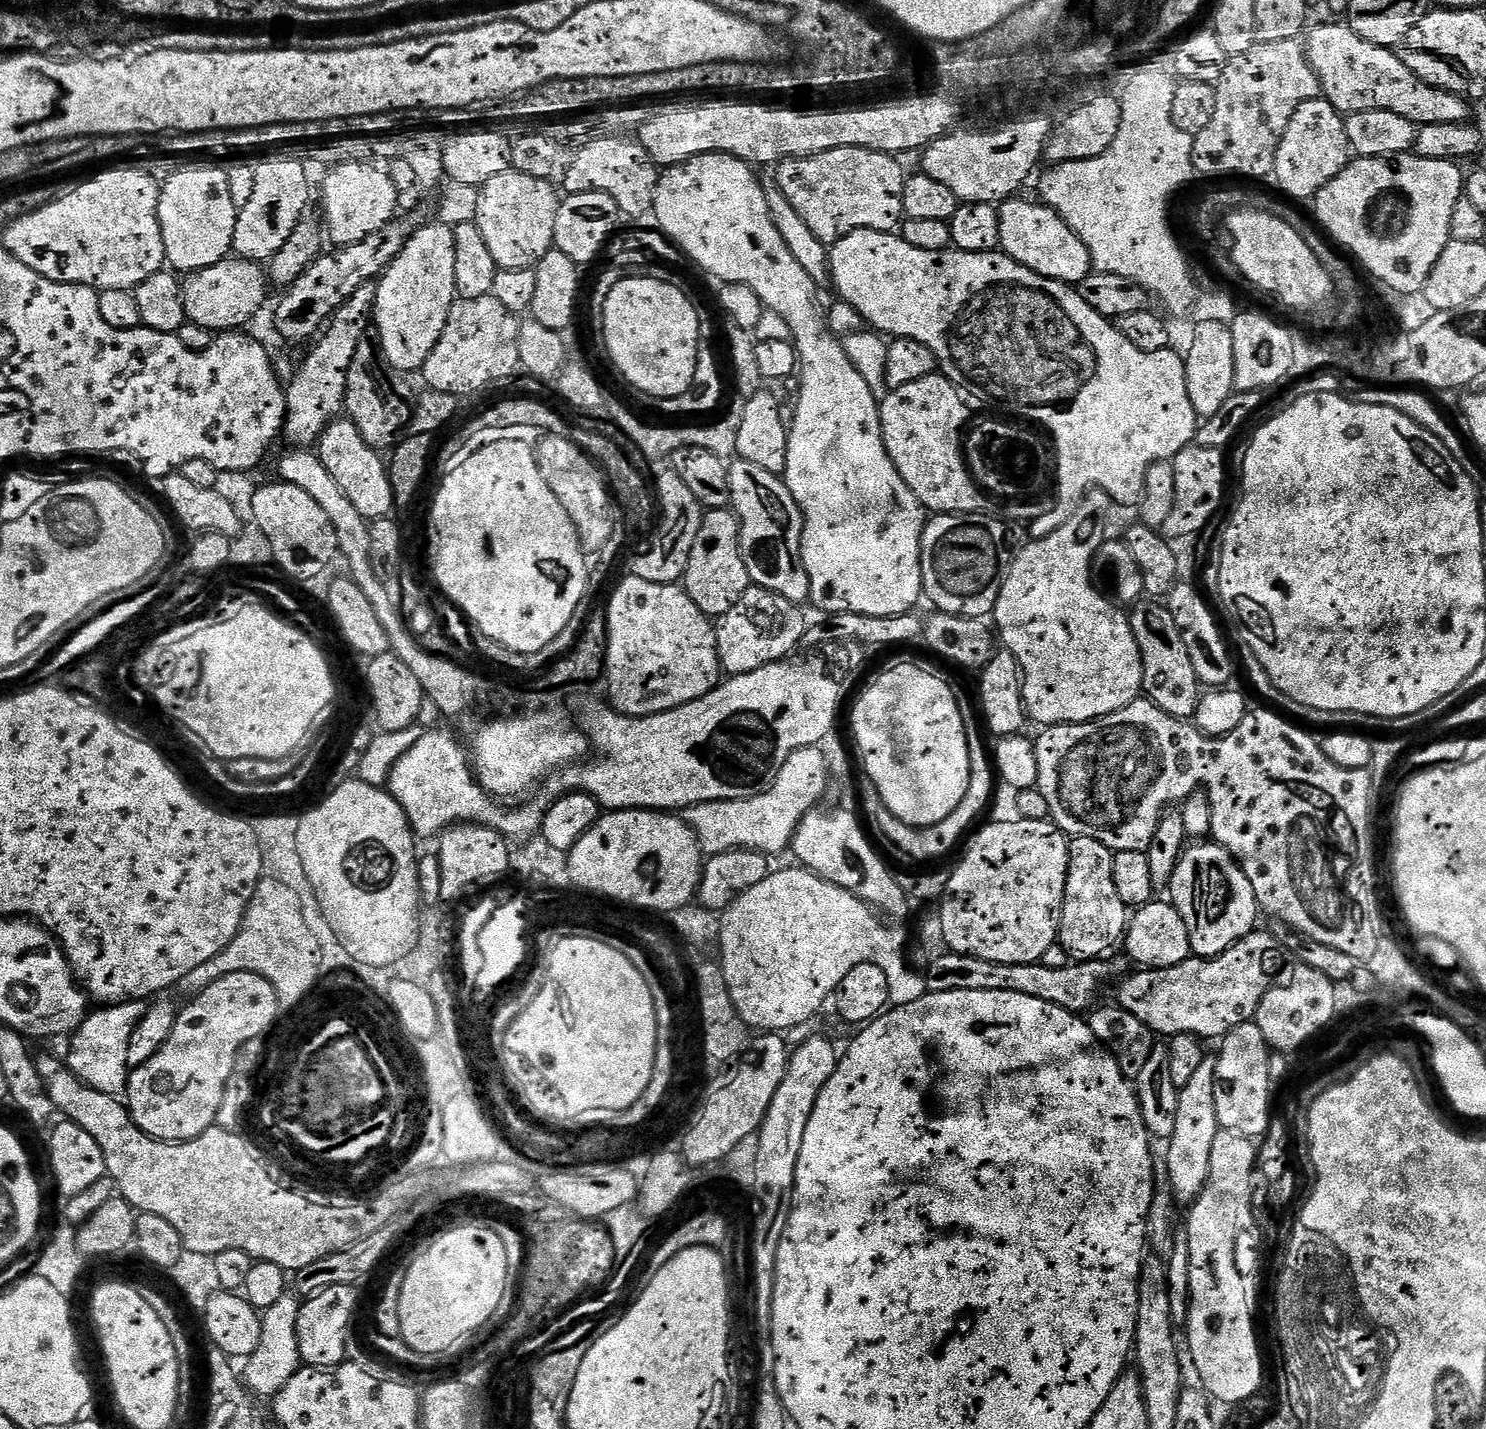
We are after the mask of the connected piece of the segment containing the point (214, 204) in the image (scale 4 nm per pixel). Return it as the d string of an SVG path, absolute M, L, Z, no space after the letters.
M223 167L184 168L174 173L168 181L163 181L158 202L165 261L173 264L171 267L177 273L187 274L225 259L232 252L237 211Z

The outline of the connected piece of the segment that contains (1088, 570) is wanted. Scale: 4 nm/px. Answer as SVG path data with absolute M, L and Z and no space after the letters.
M1094 488L1084 497L1080 507L1076 513L1066 521L1062 526L1058 526L1058 530L1054 530L1054 534L1046 534L1046 538L1041 540L1029 539L1028 545L1017 554L1011 557L1010 563L1007 565L1006 571L1003 573L1000 582L1000 593L998 594L998 602L994 613L995 631L998 633L1000 640L1005 649L1014 654L1014 658L1020 667L1022 677L1022 687L1024 690L1024 710L1029 717L1032 716L1040 723L1040 726L1050 724L1085 724L1091 720L1102 718L1106 714L1114 714L1118 710L1122 710L1126 706L1130 706L1141 695L1143 686L1143 664L1142 654L1139 653L1138 642L1135 641L1134 631L1131 630L1131 622L1129 617L1121 609L1117 607L1111 599L1107 600L1098 589L1092 588L1092 560L1097 559L1100 547L1104 544L1108 532L1108 515L1114 509L1114 502L1110 498L1110 494L1106 494L1100 488Z

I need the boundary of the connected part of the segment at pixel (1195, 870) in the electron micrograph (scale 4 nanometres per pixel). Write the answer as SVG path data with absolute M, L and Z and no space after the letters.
M1196 842L1185 847L1174 870L1171 892L1170 903L1182 914L1182 922L1186 922L1193 957L1220 956L1257 927L1254 886L1250 886L1250 878L1236 865L1236 859L1218 843Z

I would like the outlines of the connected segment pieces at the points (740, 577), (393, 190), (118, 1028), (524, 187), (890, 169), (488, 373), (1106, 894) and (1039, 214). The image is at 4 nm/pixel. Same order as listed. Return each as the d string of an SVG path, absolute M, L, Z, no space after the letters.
M728 508L705 511L702 530L694 538L694 550L690 550L690 562L684 571L682 587L688 596L709 618L718 618L746 594L750 587L746 562L740 549L740 520Z
M337 164L325 172L328 173L320 188L320 196L324 199L322 224L326 229L327 239L333 245L347 246L362 242L362 238L378 234L382 226L397 219L396 207L402 200L402 194L383 167L375 164Z
M127 1000L125 1004L101 1007L101 1012L89 1011L79 1028L71 1033L72 1049L66 1055L66 1066L83 1084L90 1085L94 1090L117 1098L123 1097L130 1075L130 1034L134 1034L138 1022L148 1009L149 1005L143 1000Z
M518 171L497 174L480 185L475 224L490 249L497 268L522 270L535 268L546 254L553 251L554 222L558 218L561 197L551 179L530 177Z
M835 148L822 154L801 156L791 160L781 160L774 168L776 184L786 194L790 206L798 212L802 222L818 234L818 238L829 246L854 230L878 230L895 233L905 219L902 206L902 190L906 179L906 171L899 164L897 157L890 152L866 150L865 148Z
M492 295L457 299L446 318L446 330L442 330L438 346L430 350L430 358L424 363L424 384L434 391L465 398L499 380L510 379L520 368L520 326L517 313L506 310Z
M1073 836L1068 841L1068 873L1066 874L1066 894L1064 895L1064 905L1060 915L1060 935L1059 944L1067 951L1073 961L1099 960L1112 947L1119 945L1123 941L1128 931L1128 921L1130 910L1118 898L1118 890L1114 886L1114 853L1098 838L1086 838L1085 836Z
M1009 198L999 205L1000 248L1004 255L1034 270L1039 276L1069 286L1080 285L1082 278L1093 271L1087 246L1053 208L1043 202L1031 204L1028 200L1020 199Z

